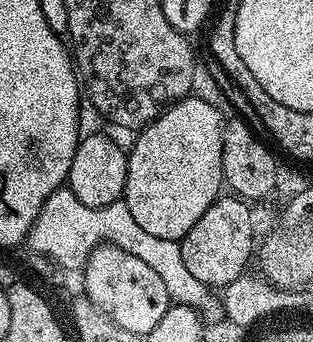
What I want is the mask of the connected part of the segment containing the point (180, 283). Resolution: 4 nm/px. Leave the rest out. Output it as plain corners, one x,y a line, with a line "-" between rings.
68,186
59,187
47,198
27,237
28,251
45,256
62,269
84,269
89,263
89,255
101,244
117,244
123,250
135,254
135,258
147,262
147,266
151,266
151,270
155,270
155,274
163,278
163,286
167,286
167,294
173,304
193,308
206,317
213,316
216,312
218,314
218,297
203,282
199,282
199,278
188,272
180,243
171,238
155,238
155,234
147,234
147,230
143,230
143,226
135,222
131,210
127,210
124,199
111,202
111,206
92,208
83,206
83,202
79,202
79,198
71,194

